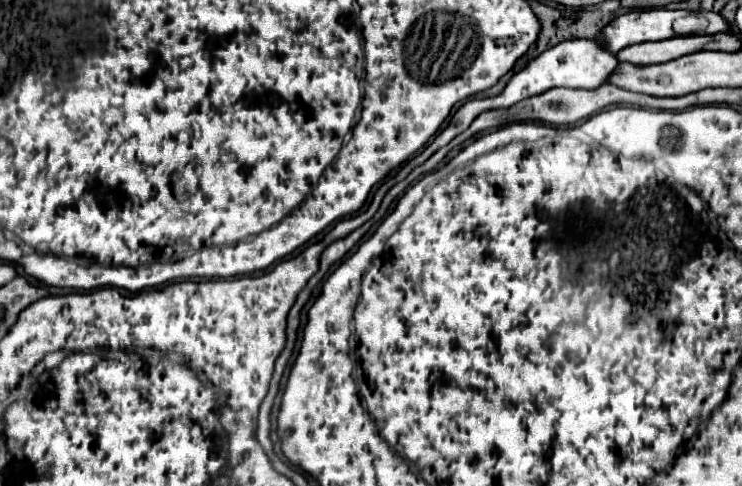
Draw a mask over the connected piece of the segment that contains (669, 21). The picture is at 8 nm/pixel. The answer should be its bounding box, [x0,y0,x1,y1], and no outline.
[601,9,691,53]

